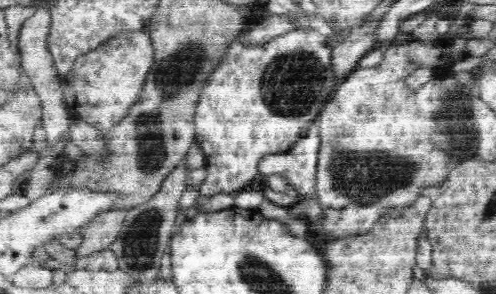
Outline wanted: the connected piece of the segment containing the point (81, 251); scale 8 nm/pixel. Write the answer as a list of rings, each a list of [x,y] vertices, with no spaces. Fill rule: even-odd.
[[[109,209],[109,211],[97,214],[87,225],[80,227],[79,231],[83,239],[77,249],[71,250],[73,261],[87,257],[95,251],[103,251],[114,243],[125,213],[125,210]]]

